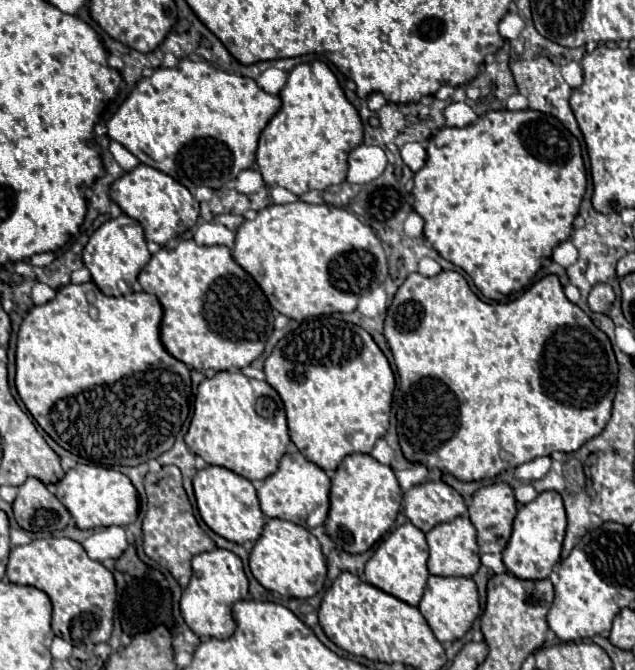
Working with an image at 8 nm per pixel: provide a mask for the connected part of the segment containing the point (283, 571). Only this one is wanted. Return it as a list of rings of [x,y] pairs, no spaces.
[[[271,518],[265,524],[263,534],[255,542],[249,556],[249,568],[259,584],[267,590],[295,598],[315,596],[323,588],[323,582],[327,578],[327,562],[317,538],[307,528],[279,518]]]

